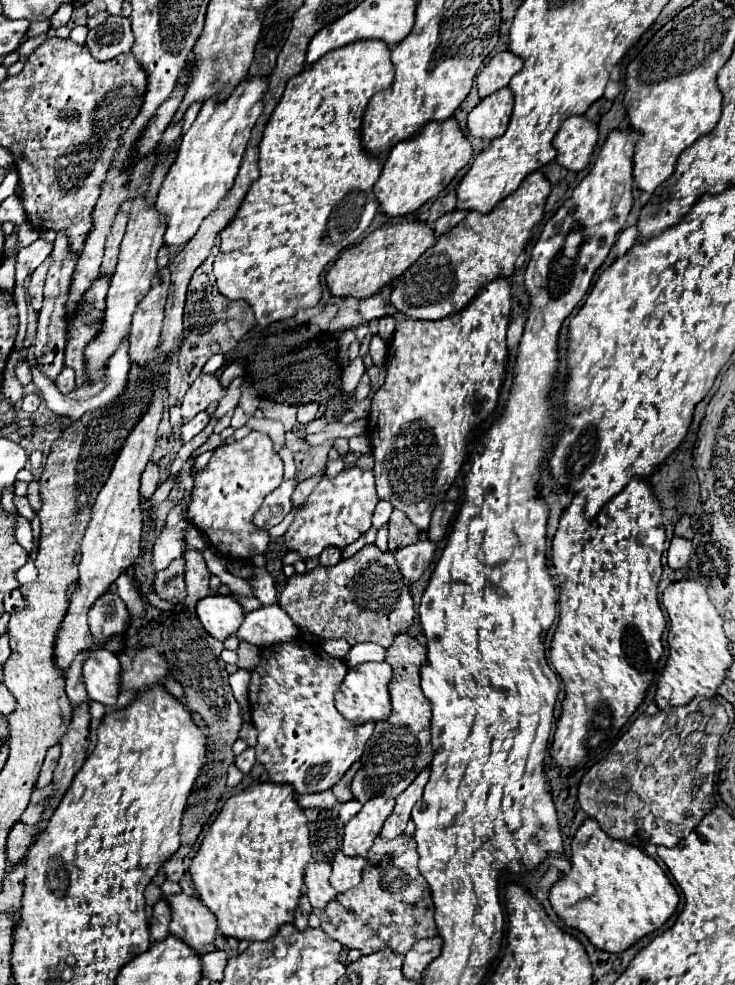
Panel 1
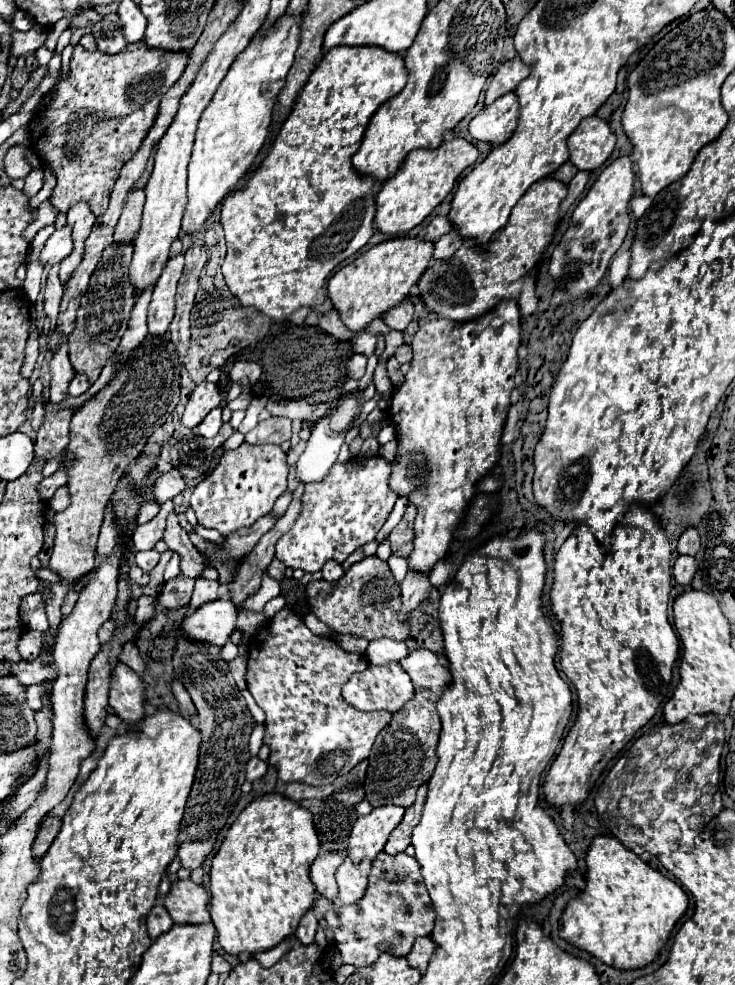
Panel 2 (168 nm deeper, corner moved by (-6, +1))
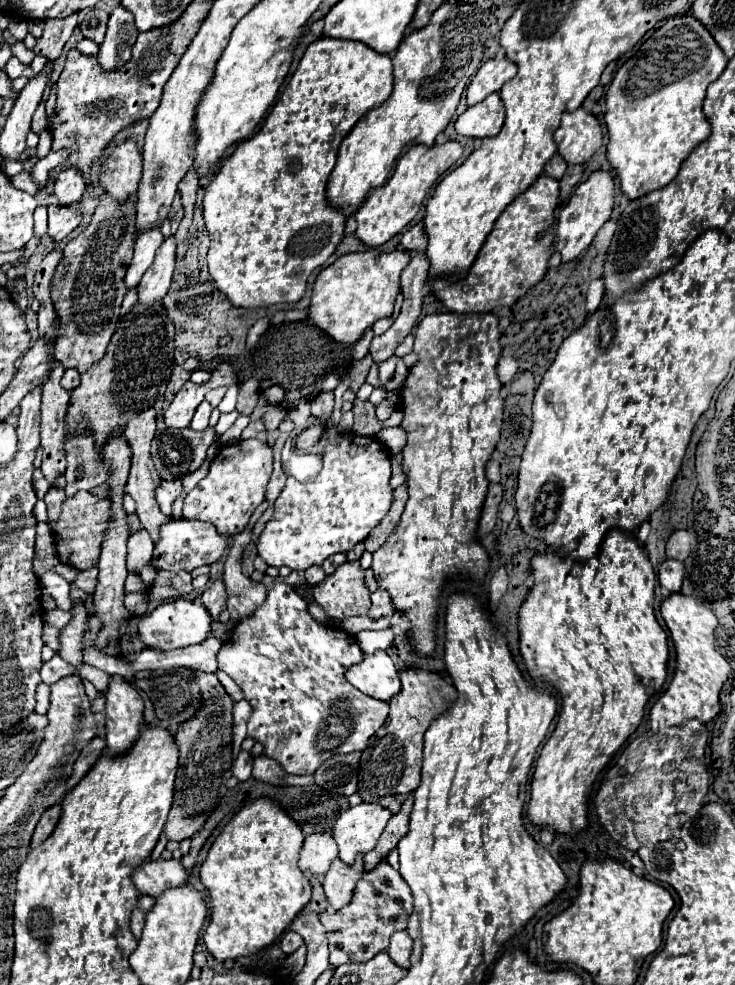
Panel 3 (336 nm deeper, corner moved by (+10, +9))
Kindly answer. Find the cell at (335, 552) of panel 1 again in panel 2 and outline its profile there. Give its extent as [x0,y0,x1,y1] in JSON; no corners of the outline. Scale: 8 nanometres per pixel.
[322,560,344,582]

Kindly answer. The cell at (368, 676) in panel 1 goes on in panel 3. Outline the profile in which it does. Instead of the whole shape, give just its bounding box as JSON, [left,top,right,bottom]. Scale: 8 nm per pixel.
[346,650,400,702]

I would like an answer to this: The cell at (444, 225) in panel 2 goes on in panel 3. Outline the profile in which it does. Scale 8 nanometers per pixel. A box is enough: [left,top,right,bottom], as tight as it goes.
[400,222,428,252]

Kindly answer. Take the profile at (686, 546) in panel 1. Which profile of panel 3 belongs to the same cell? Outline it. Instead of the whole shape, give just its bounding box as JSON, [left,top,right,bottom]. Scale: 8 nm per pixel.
[658,560,684,592]

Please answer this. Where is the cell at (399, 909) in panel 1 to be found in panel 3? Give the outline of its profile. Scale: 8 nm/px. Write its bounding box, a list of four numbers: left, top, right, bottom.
[318,860,412,966]

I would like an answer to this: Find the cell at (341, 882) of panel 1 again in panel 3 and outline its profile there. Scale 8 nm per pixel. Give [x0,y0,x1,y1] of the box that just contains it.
[324,856,364,910]

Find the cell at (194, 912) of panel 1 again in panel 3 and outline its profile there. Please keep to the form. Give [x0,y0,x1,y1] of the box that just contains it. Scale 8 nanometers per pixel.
[132,860,188,898]

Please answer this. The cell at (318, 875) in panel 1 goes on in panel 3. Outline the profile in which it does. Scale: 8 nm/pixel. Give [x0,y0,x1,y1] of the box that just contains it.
[298,834,338,876]

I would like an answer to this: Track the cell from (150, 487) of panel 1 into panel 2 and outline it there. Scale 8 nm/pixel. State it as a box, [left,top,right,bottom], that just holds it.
[156,470,186,504]

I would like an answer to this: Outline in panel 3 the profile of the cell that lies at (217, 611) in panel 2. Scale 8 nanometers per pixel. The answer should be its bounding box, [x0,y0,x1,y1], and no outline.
[138,598,212,650]

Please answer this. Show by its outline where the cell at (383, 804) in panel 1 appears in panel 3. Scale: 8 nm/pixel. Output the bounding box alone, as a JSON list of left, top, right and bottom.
[334,802,392,864]

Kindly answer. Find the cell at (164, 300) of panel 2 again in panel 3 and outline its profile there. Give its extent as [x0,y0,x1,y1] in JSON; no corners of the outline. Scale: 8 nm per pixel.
[138,238,176,304]

